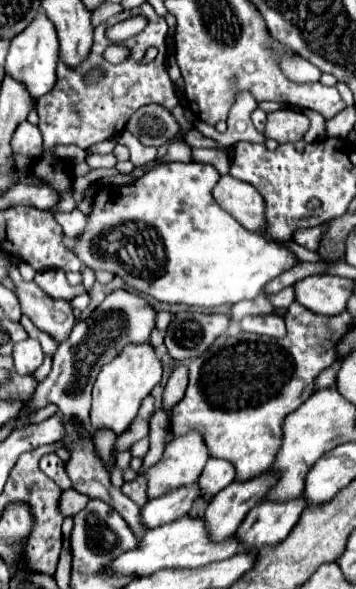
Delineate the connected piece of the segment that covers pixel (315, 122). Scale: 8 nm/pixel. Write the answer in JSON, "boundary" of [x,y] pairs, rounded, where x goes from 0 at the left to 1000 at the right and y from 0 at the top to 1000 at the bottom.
{"boundary":[[[848,187],[865,200],[871,200],[871,221],[860,224],[854,238],[860,241],[888,241],[888,238],[910,238],[916,231],[916,214],[910,214],[910,200],[893,190],[876,187]]]}

